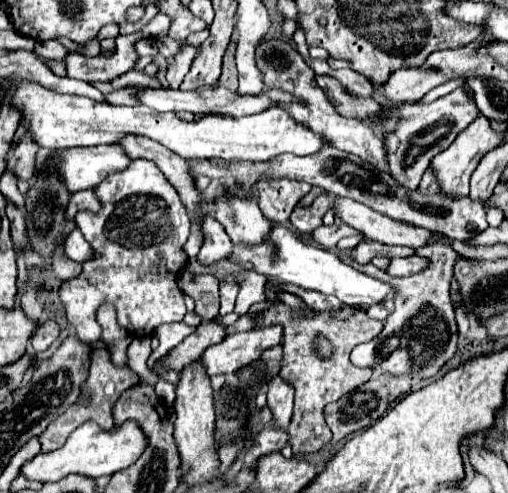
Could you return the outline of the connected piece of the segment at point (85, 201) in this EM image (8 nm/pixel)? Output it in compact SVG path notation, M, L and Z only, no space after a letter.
M90 188L90 190L80 190L80 192L74 192L72 198L70 198L70 206L66 208L66 214L68 216L74 216L78 210L88 210L88 208L100 208L100 198L96 196L96 190Z

